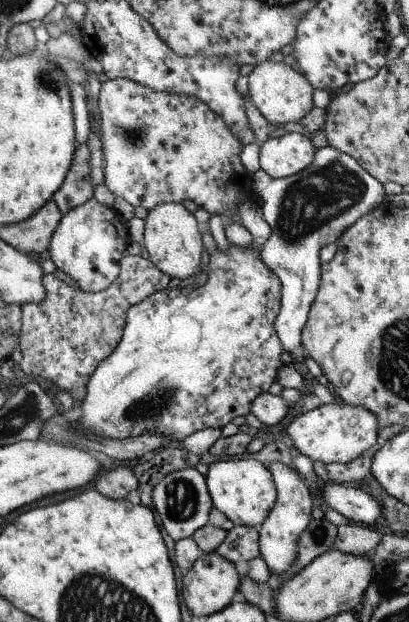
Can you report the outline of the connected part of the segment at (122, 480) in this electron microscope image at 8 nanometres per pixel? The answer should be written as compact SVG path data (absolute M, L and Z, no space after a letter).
M117 467L113 471L103 471L94 479L95 488L108 499L125 499L128 493L138 489L138 482L132 469Z

